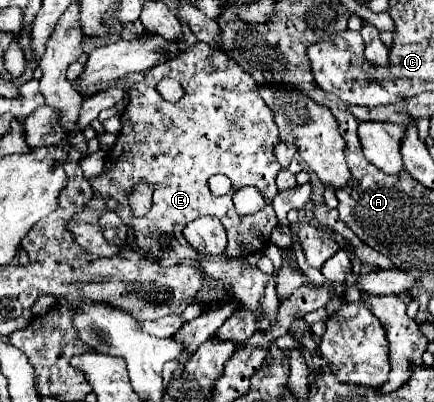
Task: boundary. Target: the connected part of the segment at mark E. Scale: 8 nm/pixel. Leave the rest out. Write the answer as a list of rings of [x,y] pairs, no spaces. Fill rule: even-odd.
[[[195,42],[173,60],[151,68],[145,74],[145,80],[129,90],[129,104],[121,114],[121,120],[123,128],[117,136],[115,146],[105,158],[101,176],[91,178],[95,198],[91,206],[75,216],[69,226],[79,246],[95,256],[111,256],[115,252],[115,248],[101,236],[101,230],[97,226],[99,212],[105,210],[105,196],[111,196],[123,204],[119,216],[129,226],[133,226],[138,250],[141,250],[139,238],[143,236],[151,236],[147,242],[149,248],[153,242],[159,242],[161,252],[169,250],[173,243],[170,242],[167,248],[163,248],[161,234],[171,232],[177,234],[177,238],[183,238],[183,228],[191,220],[205,214],[219,218],[227,230],[229,242],[225,256],[249,256],[261,252],[267,246],[269,234],[277,226],[277,216],[271,204],[253,216],[239,216],[235,214],[231,196],[243,186],[255,186],[261,188],[261,192],[265,188],[267,192],[263,194],[267,196],[267,202],[271,202],[271,198],[277,194],[275,176],[281,166],[273,154],[273,144],[279,138],[279,130],[269,106],[259,96],[255,80],[251,80],[245,70],[239,70],[239,66],[235,66],[227,54],[211,48],[209,44]],[[165,76],[179,78],[179,84],[185,90],[183,98],[175,104],[163,100],[155,88],[157,82],[161,82]],[[213,174],[225,174],[233,180],[227,196],[217,198],[207,188],[207,180]],[[137,180],[145,180],[153,186],[153,206],[143,218],[133,216],[127,198],[133,182]]]

